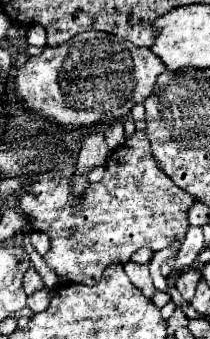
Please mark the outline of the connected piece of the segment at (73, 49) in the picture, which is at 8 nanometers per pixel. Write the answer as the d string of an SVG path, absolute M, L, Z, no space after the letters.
M82 32L62 46L46 46L40 56L32 56L16 76L16 96L32 112L52 118L64 128L100 126L130 114L130 108L152 94L164 62L150 48L138 48L108 32Z

